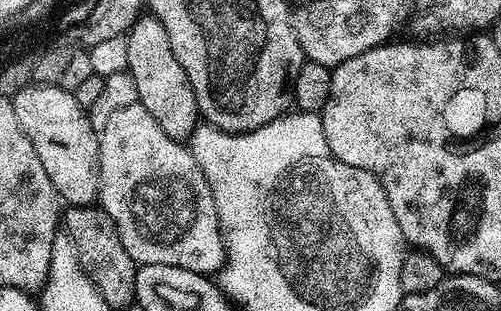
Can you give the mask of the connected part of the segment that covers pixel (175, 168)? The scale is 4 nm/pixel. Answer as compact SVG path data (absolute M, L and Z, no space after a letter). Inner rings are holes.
M142 105L123 108L110 117L106 126L98 131L100 140L100 192L98 205L100 209L114 220L122 248L140 266L166 264L174 268L186 268L212 276L225 265L226 249L224 234L220 230L218 208L210 192L210 184L204 179L204 173L194 160L191 149L183 141L166 136L146 112Z

